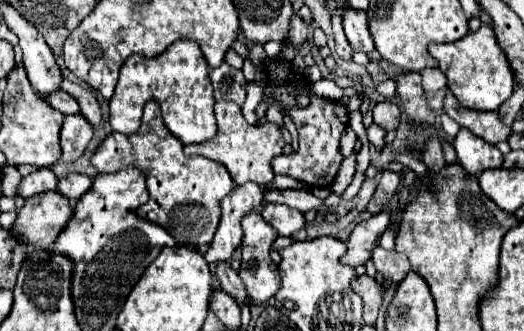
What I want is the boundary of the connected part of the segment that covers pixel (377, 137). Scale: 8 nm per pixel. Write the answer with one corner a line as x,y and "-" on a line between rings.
371,124
371,126
367,128
367,136
369,136
371,146
373,146
373,148
377,148
379,152
387,146
387,144
385,144
385,130
383,130
383,128
379,128
377,124

